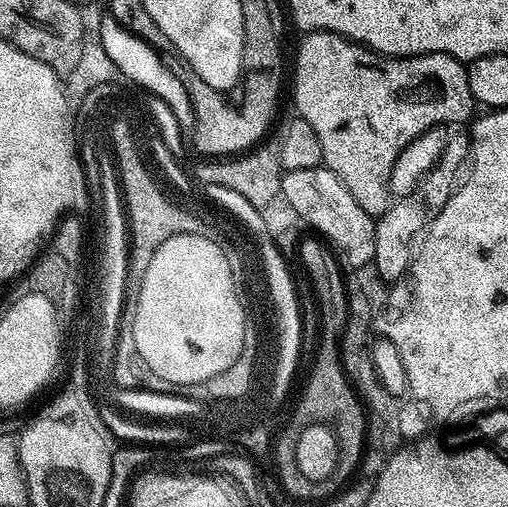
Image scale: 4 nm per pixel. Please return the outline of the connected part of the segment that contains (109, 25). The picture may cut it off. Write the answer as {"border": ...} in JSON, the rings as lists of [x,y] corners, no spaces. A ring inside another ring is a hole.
{"border":[[[104,17],[100,23],[97,23],[97,28],[100,33],[101,45],[105,47],[105,52],[108,53],[110,60],[121,69],[125,76],[131,78],[139,87],[150,92],[151,95],[159,98],[164,102],[170,111],[170,118],[175,119],[175,123],[181,130],[187,133],[195,130],[195,114],[193,113],[193,105],[191,98],[187,92],[187,83],[184,80],[179,80],[165,64],[162,63],[160,52],[143,40],[132,35],[130,31],[126,31],[117,20],[110,17]]]}

